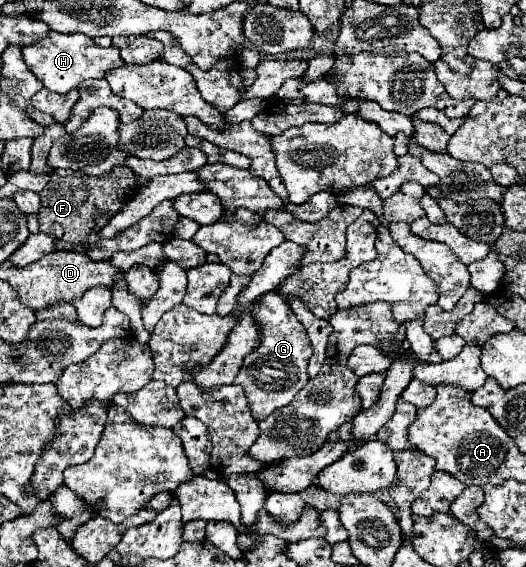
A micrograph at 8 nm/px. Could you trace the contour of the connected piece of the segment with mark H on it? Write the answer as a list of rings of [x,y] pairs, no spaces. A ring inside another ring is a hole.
[[[49,32],[49,38],[41,40],[39,44],[25,46],[23,58],[29,70],[43,82],[43,86],[57,94],[67,94],[69,90],[77,88],[87,78],[103,78],[109,70],[121,68],[125,62],[119,56],[119,48],[99,48],[93,44],[91,38],[85,34],[59,34]]]

